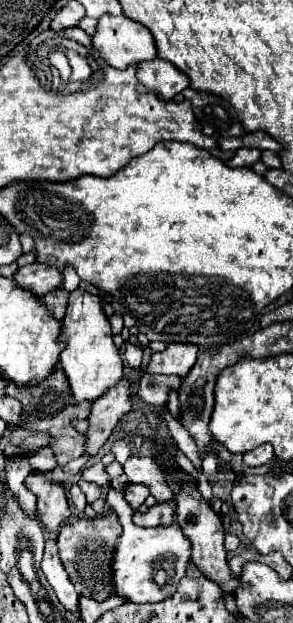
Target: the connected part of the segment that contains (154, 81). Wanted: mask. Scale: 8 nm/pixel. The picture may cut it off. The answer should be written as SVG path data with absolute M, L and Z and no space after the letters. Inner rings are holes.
M152 59L140 63L137 77L140 93L154 91L164 101L174 99L190 85L190 79L164 59Z

